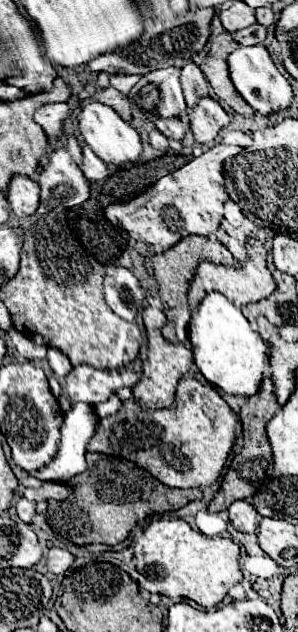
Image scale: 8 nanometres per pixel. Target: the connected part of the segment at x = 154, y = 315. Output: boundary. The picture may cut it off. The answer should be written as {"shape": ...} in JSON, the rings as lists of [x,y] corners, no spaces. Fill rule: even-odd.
{"shape":[[[147,306],[143,310],[143,322],[145,322],[147,338],[149,338],[149,354],[147,354],[147,362],[144,362],[142,366],[141,380],[133,386],[133,396],[135,396],[135,402],[143,410],[169,408],[175,400],[175,388],[181,378],[181,372],[177,366],[187,366],[189,370],[193,364],[193,352],[181,344],[171,344],[161,336],[161,328],[165,324],[165,314],[161,310]]]}

